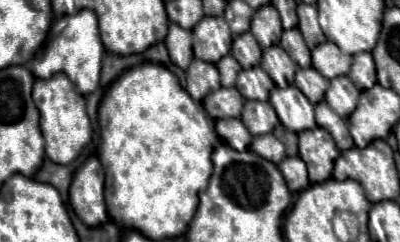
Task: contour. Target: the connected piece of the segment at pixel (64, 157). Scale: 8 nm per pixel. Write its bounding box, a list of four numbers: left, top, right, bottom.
[33,75,93,165]

